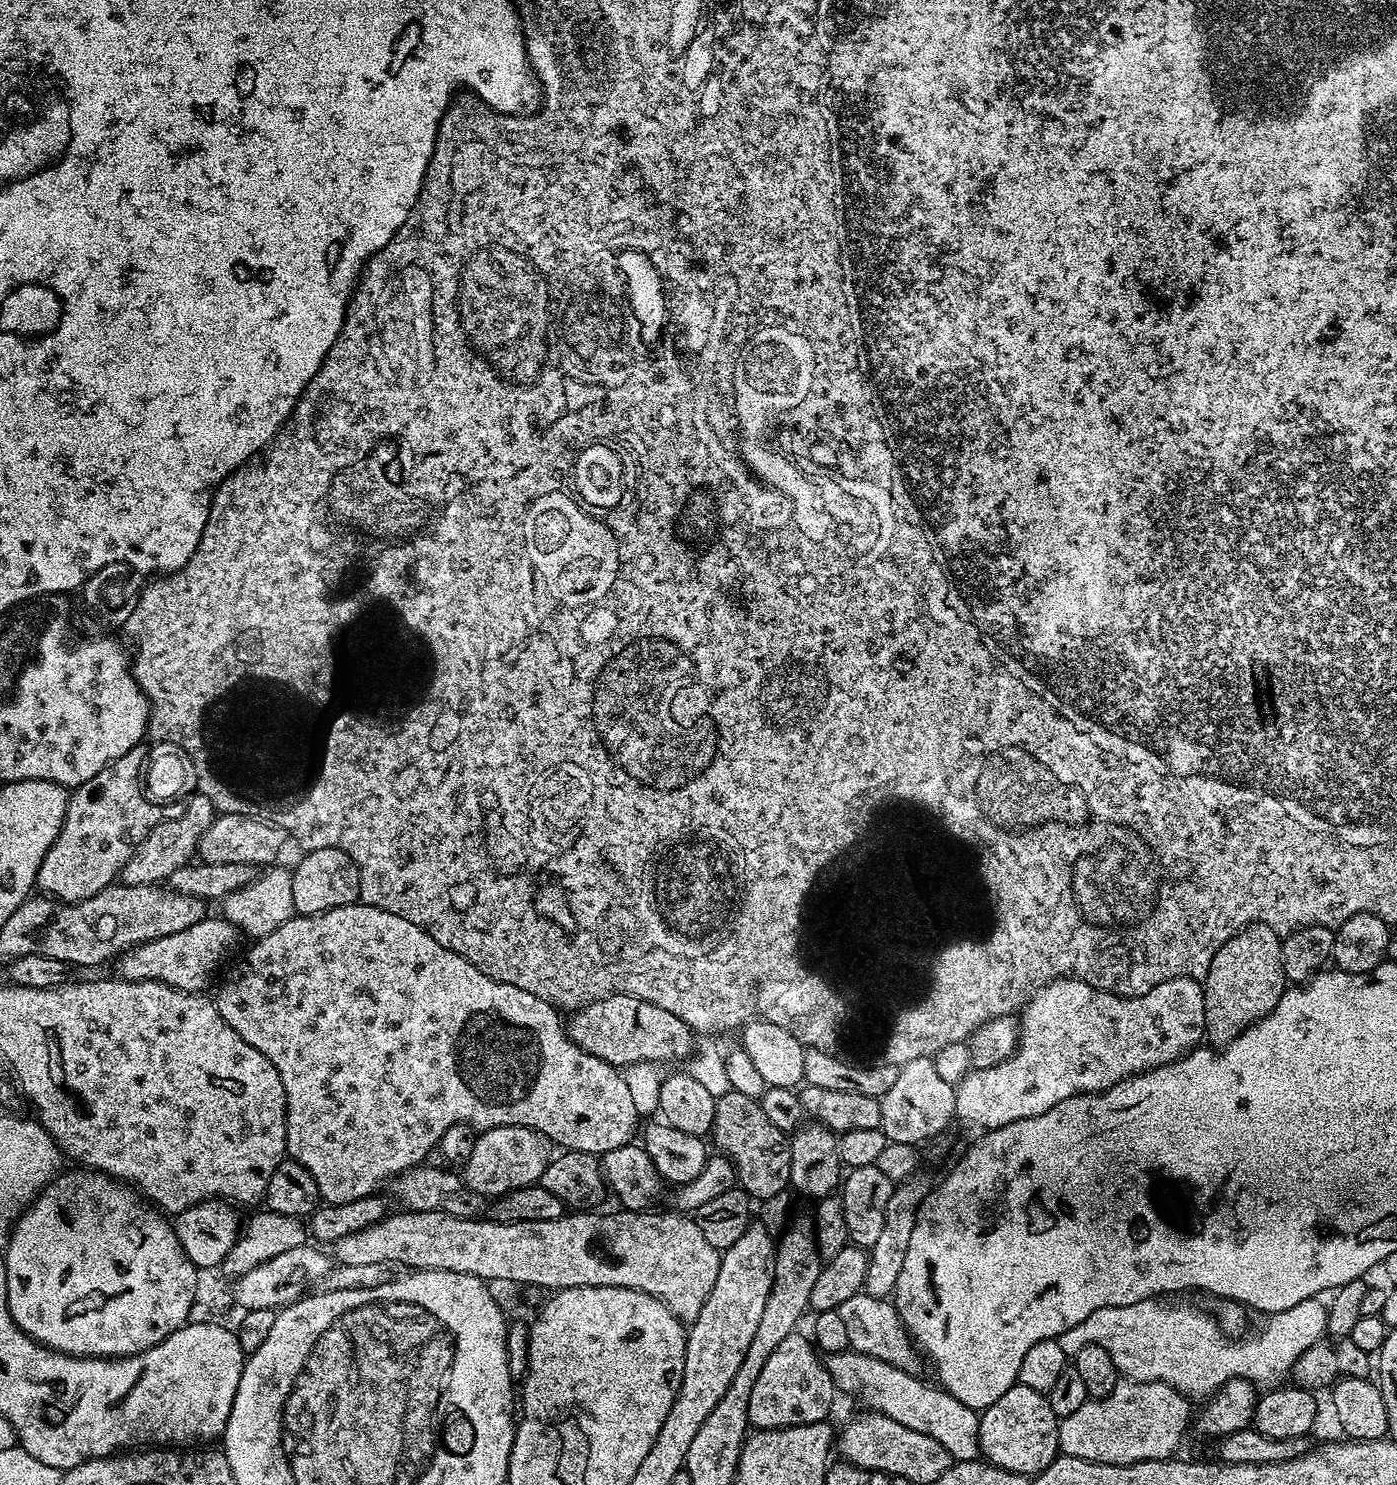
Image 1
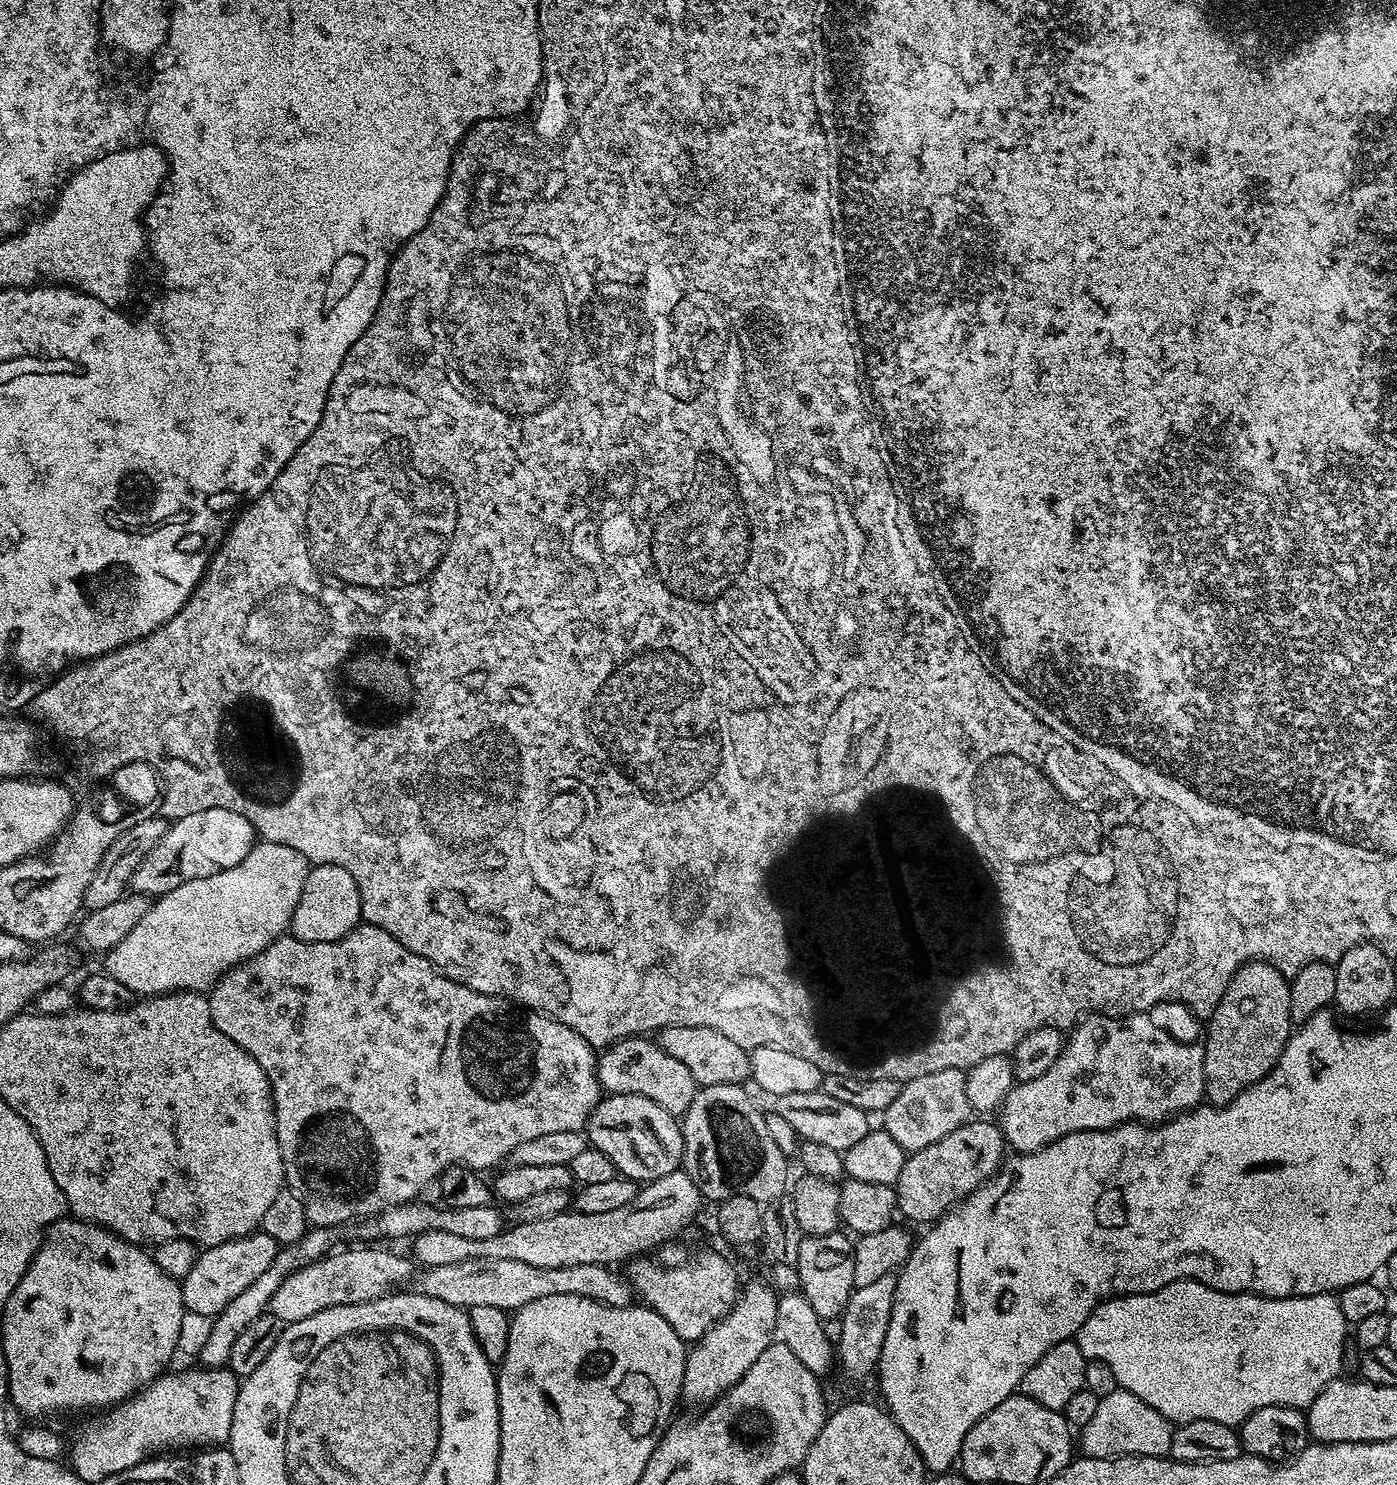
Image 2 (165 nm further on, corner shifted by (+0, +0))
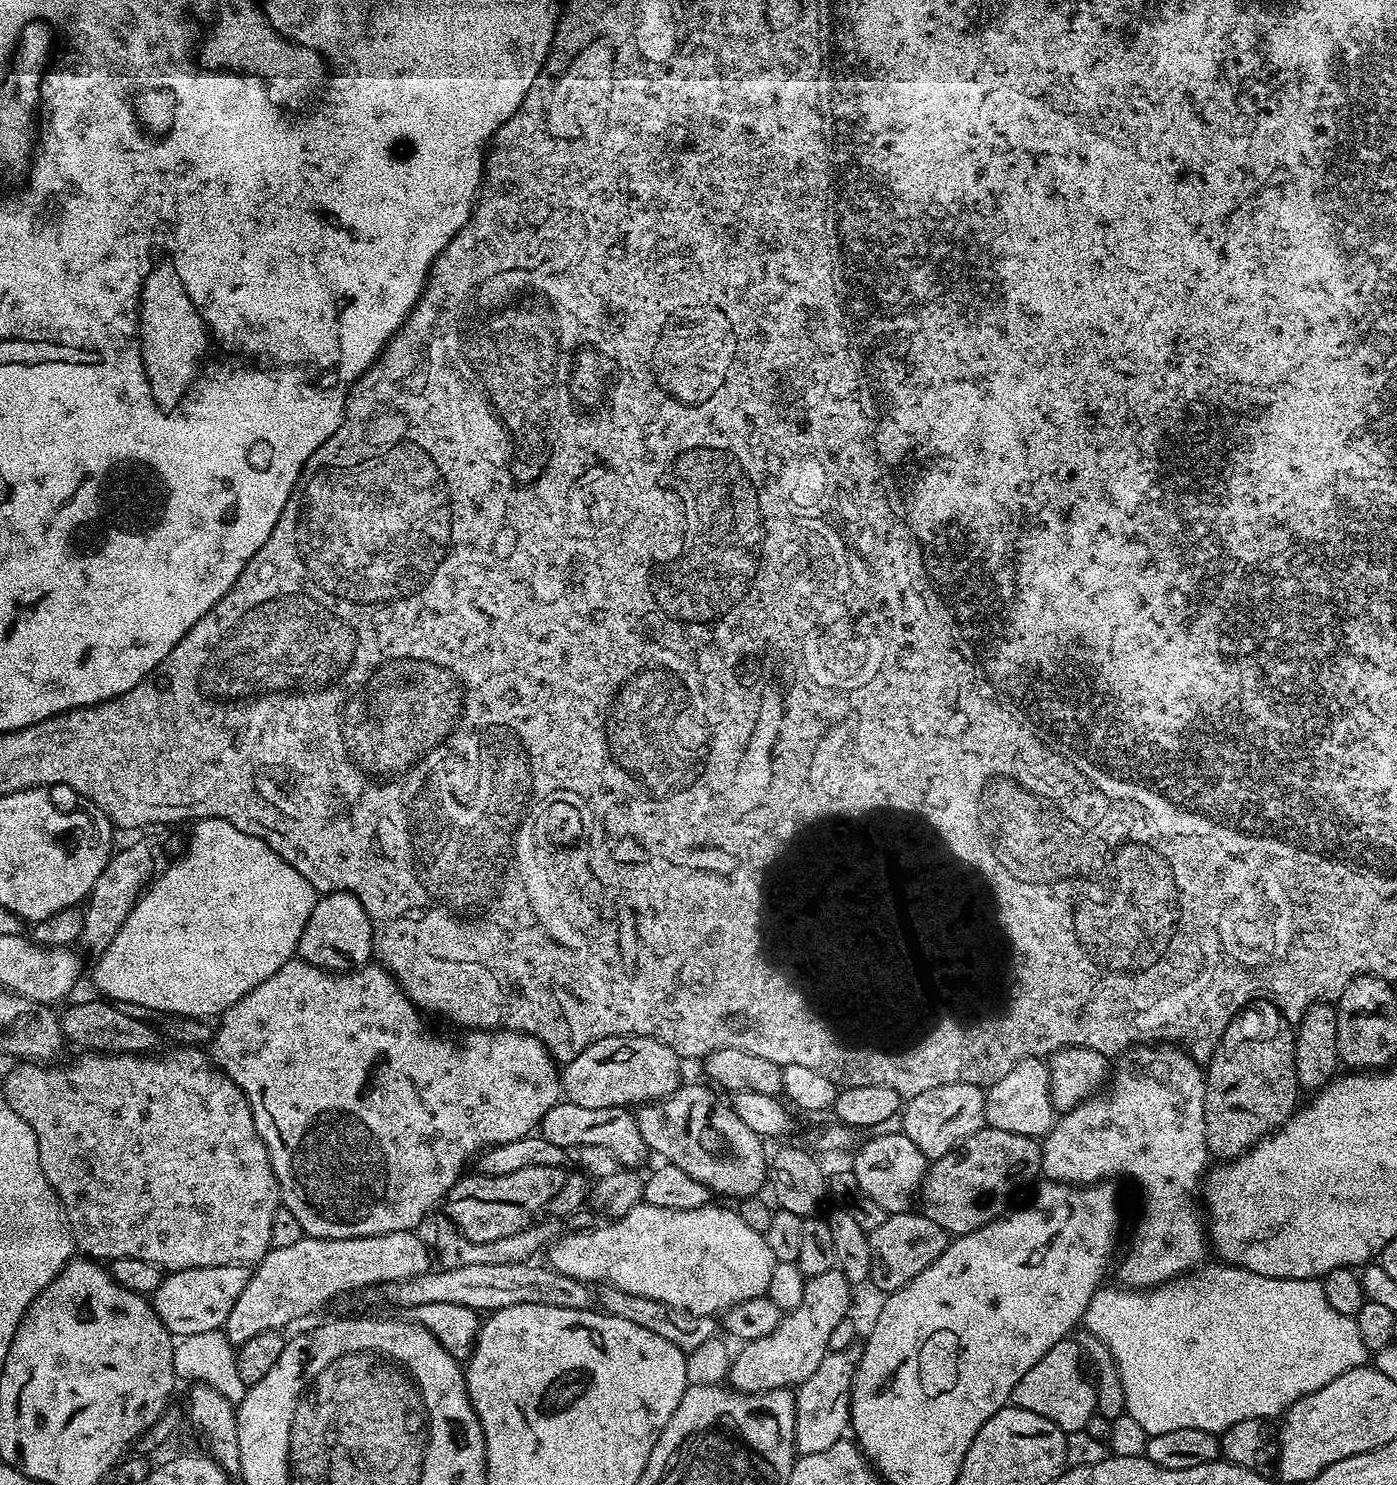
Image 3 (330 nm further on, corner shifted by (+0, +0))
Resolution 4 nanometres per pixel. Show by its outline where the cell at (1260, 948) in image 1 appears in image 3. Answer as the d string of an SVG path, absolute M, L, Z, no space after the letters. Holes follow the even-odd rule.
M1266 999L1257 1000L1247 1008L1241 1008L1239 1014L1230 1022L1230 1026L1226 1026L1212 1059L1207 1061L1204 1078L1206 1142L1209 1153L1217 1161L1235 1160L1237 1156L1253 1148L1263 1136L1269 1136L1292 1117L1298 1107L1296 1099L1302 1095L1294 1062L1295 1049L1296 1034L1293 1024L1276 1009L1275 1004Z

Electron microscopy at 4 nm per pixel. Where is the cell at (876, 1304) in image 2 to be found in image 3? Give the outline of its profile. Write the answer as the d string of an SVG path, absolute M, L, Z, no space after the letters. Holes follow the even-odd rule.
M853 1346L844 1352L829 1352L818 1362L818 1370L810 1374L803 1384L795 1389L796 1413L794 1414L794 1438L800 1456L818 1454L818 1450L830 1450L834 1442L845 1439L852 1415L852 1379L856 1364L860 1361L860 1348Z

